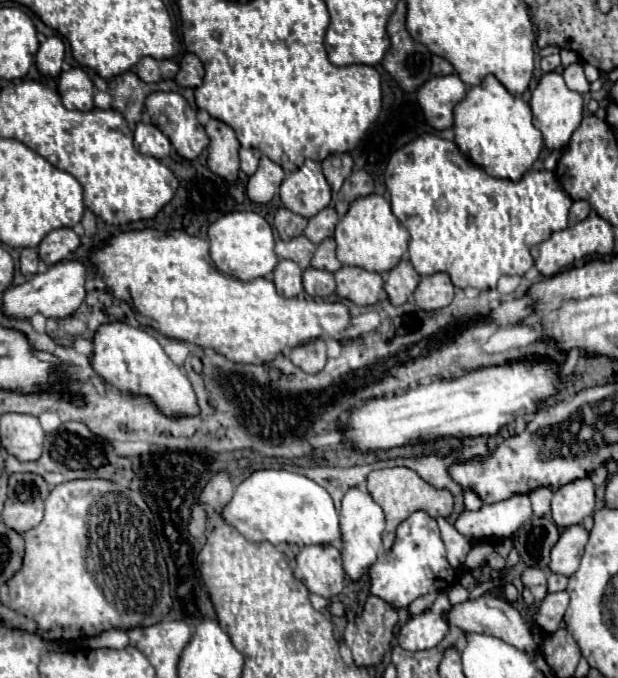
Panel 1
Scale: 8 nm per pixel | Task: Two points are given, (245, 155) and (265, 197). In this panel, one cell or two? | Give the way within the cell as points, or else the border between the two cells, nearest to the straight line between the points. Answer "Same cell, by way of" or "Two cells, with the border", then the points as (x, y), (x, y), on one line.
Two cells, with the border (246, 178), (249, 178), (256, 172), (261, 155)

